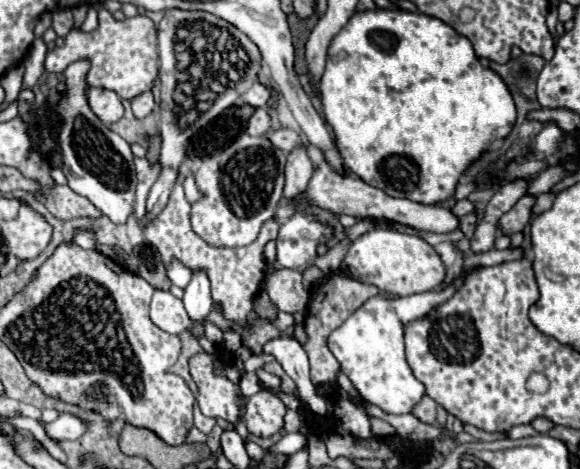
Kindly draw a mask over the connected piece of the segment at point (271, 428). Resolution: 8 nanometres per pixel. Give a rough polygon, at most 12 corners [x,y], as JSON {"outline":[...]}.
{"outline":[[268,390],[248,398],[250,434],[268,438],[284,426],[284,402]]}

